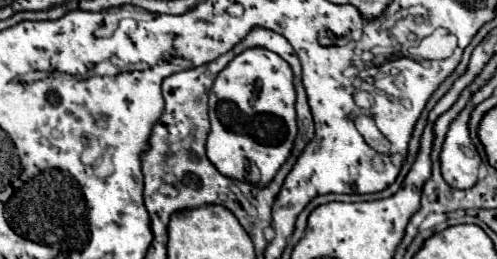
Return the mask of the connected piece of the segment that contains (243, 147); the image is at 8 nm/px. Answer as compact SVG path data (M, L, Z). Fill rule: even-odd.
M252 48L236 56L214 80L214 86L210 90L210 134L206 142L206 154L208 160L216 166L216 170L232 180L248 182L248 168L250 162L254 162L260 170L260 186L270 184L270 180L276 176L280 166L288 160L290 150L294 146L294 140L298 136L296 126L296 90L294 90L294 74L290 66L274 52L266 48Z

